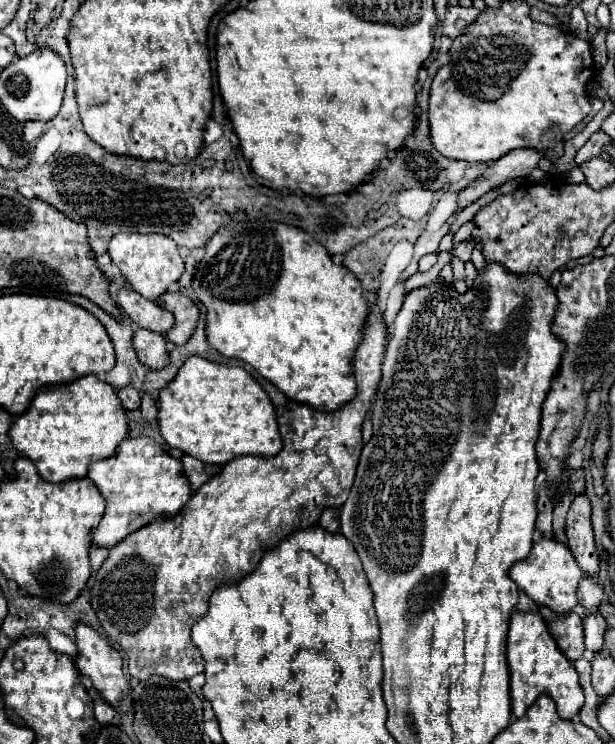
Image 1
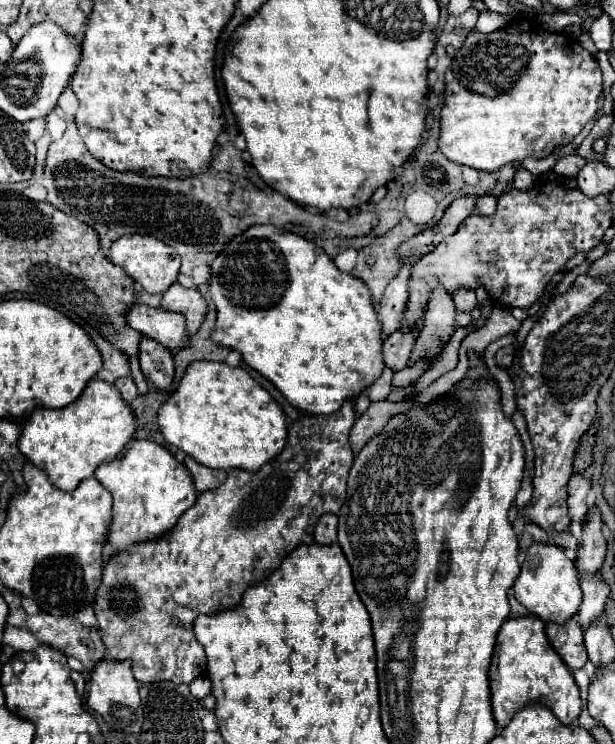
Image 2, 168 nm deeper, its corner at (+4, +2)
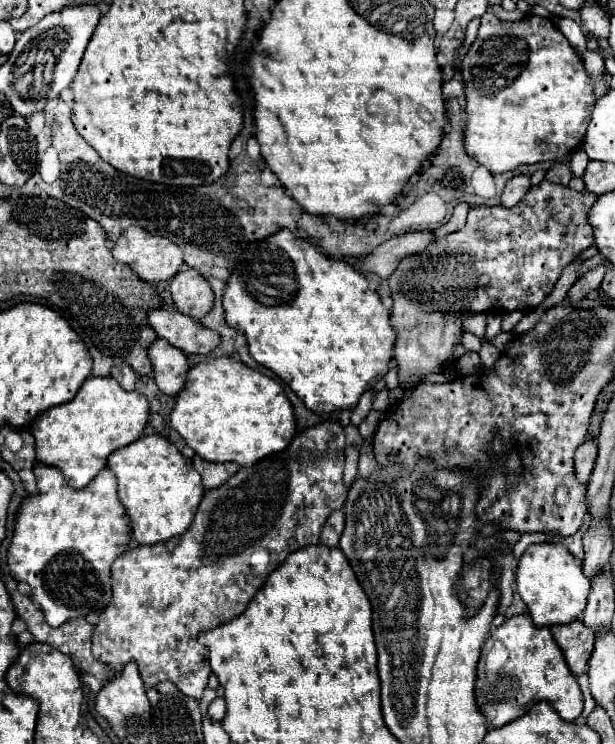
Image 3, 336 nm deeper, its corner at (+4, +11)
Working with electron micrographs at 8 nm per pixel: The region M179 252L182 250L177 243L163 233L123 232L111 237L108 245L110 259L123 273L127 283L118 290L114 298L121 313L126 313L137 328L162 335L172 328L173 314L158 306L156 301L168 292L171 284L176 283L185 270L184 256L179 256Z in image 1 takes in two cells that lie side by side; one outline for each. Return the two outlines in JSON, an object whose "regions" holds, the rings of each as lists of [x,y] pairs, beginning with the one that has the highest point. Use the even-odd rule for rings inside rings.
{"regions":[[[[123,232],[112,236],[108,245],[111,261],[126,278],[126,283],[147,300],[157,301],[168,288],[179,280],[185,270],[184,256],[177,243],[163,233],[140,234]]],[[[128,284],[121,287],[114,298],[121,313],[126,313],[137,328],[165,335],[174,324],[171,312],[158,306],[156,301],[147,300]]]]}

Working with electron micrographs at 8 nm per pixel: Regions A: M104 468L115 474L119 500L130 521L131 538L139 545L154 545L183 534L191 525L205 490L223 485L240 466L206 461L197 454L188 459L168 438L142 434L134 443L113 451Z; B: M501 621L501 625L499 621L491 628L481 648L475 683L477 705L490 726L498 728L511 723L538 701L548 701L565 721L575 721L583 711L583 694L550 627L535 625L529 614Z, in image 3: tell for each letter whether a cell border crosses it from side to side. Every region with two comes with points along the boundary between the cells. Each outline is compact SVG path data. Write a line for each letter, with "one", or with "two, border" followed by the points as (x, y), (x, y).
A: two, border (192, 459), (190, 461), (191, 467), (201, 477), (202, 486), (205, 489)
B: one

